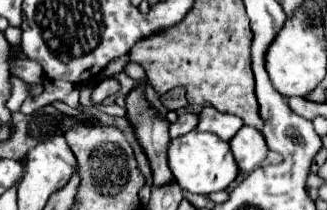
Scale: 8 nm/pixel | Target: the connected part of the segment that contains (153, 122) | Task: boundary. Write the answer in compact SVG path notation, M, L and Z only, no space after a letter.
M140 83L138 89L134 89L128 97L128 117L136 127L136 137L142 143L148 159L150 159L150 167L154 173L154 185L158 187L158 183L170 183L172 171L168 167L168 145L170 145L170 135L168 135L168 121L162 119L158 115L156 109L152 109L146 101L144 101L144 83Z

